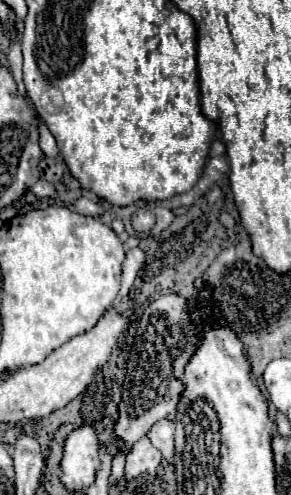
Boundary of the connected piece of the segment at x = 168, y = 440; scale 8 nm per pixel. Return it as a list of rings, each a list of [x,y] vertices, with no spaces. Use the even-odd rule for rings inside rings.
[[[164,418],[164,420],[156,422],[156,424],[150,428],[150,432],[146,434],[146,436],[150,438],[150,442],[152,442],[156,448],[162,450],[162,456],[164,456],[168,462],[172,462],[172,458],[174,458],[174,426],[176,426],[174,420]]]

